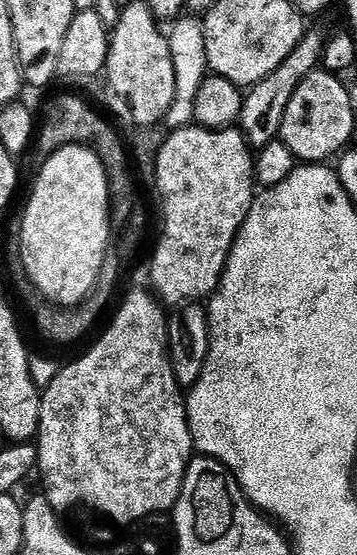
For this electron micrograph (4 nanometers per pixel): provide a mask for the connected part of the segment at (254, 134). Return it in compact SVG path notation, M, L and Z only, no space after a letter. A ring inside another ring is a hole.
M312 32L306 33L291 54L279 64L279 68L271 72L271 76L267 76L263 81L255 83L244 91L239 129L254 151L263 149L272 138L278 137L283 112L291 96L296 92L300 82L318 69L322 53L323 41L321 42L320 36Z

